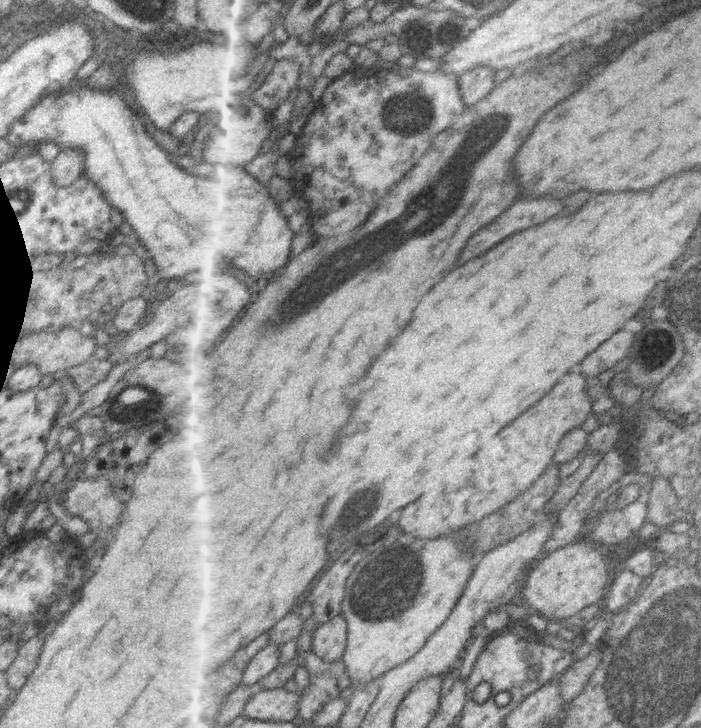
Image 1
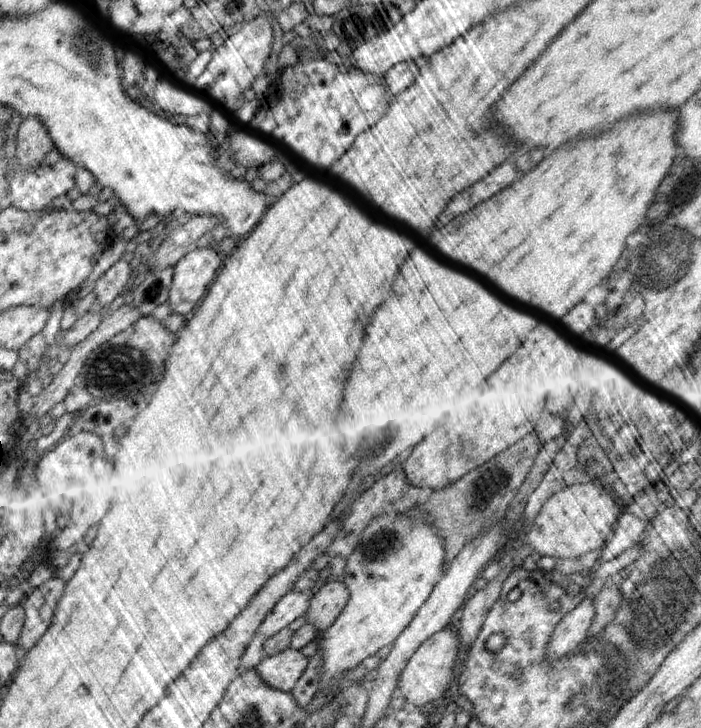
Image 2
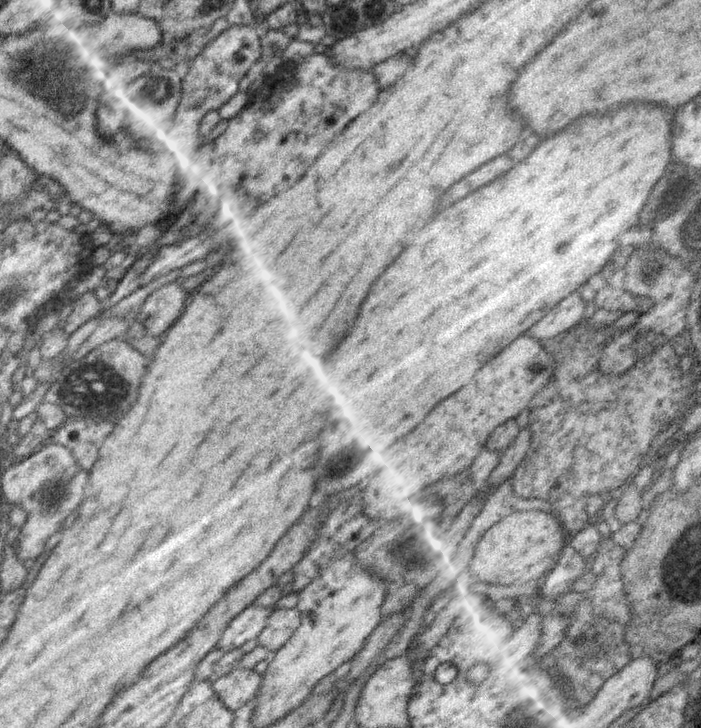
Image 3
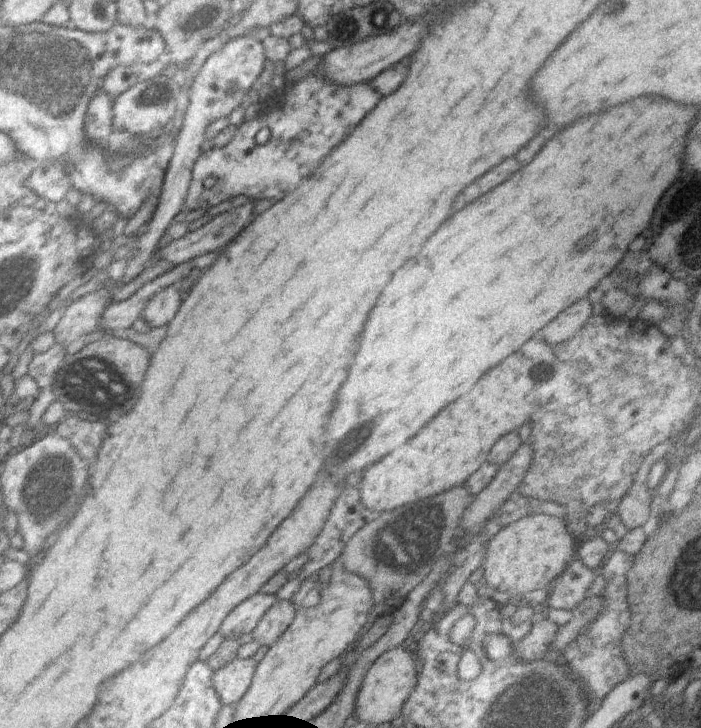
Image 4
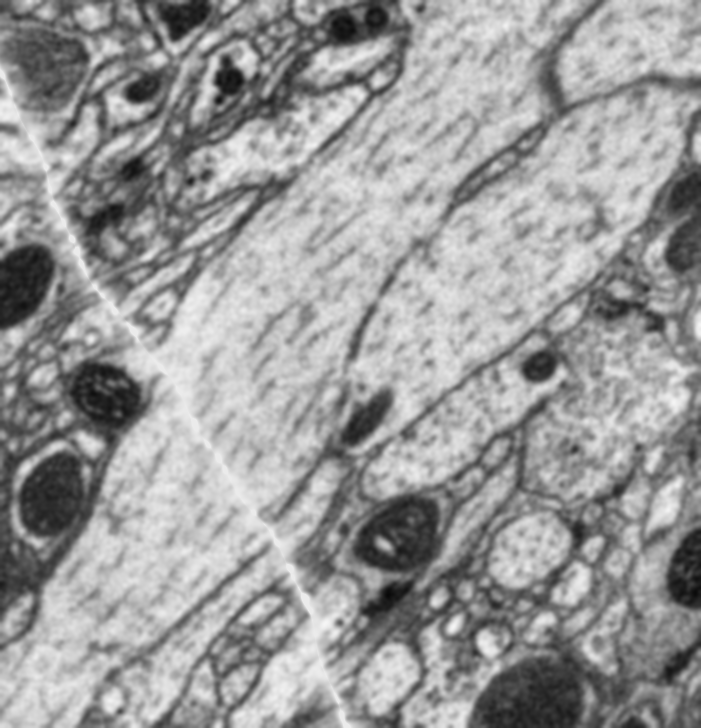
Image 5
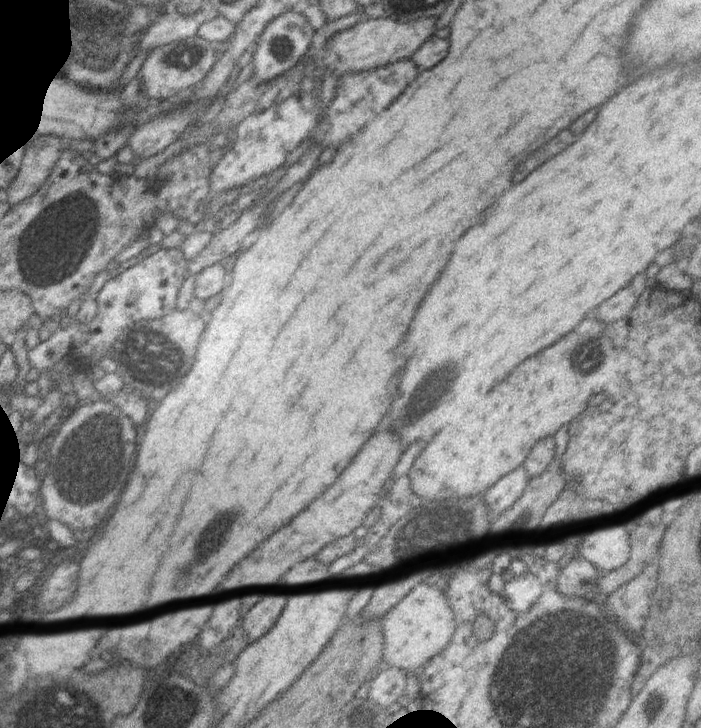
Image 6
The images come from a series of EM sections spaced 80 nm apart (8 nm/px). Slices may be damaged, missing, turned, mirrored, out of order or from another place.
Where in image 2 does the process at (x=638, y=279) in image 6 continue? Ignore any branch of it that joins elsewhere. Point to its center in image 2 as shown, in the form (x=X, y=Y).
(x=580, y=318)

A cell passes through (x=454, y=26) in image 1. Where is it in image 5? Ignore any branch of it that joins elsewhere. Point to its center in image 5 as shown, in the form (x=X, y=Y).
(x=377, y=18)

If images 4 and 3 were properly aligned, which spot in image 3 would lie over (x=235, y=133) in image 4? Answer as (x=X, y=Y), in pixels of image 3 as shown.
(x=230, y=127)

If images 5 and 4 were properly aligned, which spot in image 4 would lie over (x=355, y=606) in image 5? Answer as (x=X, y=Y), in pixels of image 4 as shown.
(x=358, y=612)

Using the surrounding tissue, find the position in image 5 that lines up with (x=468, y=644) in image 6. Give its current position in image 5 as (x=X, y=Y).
(x=441, y=689)

